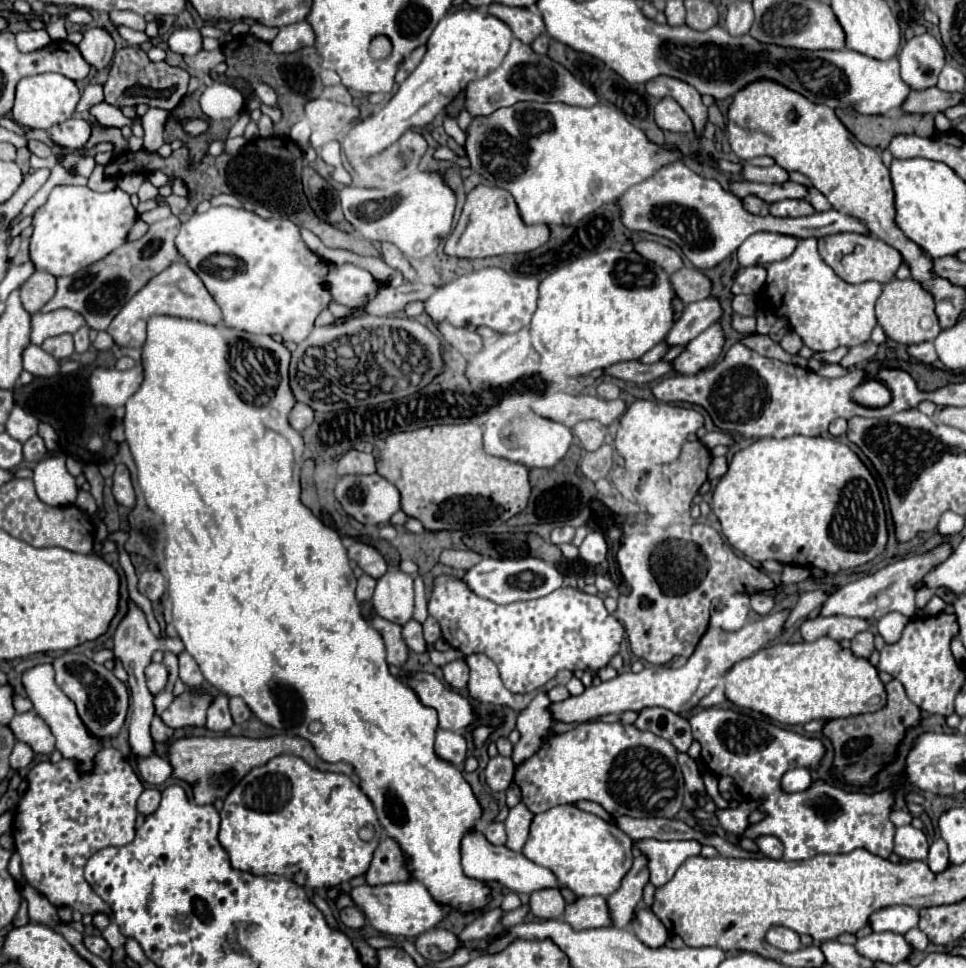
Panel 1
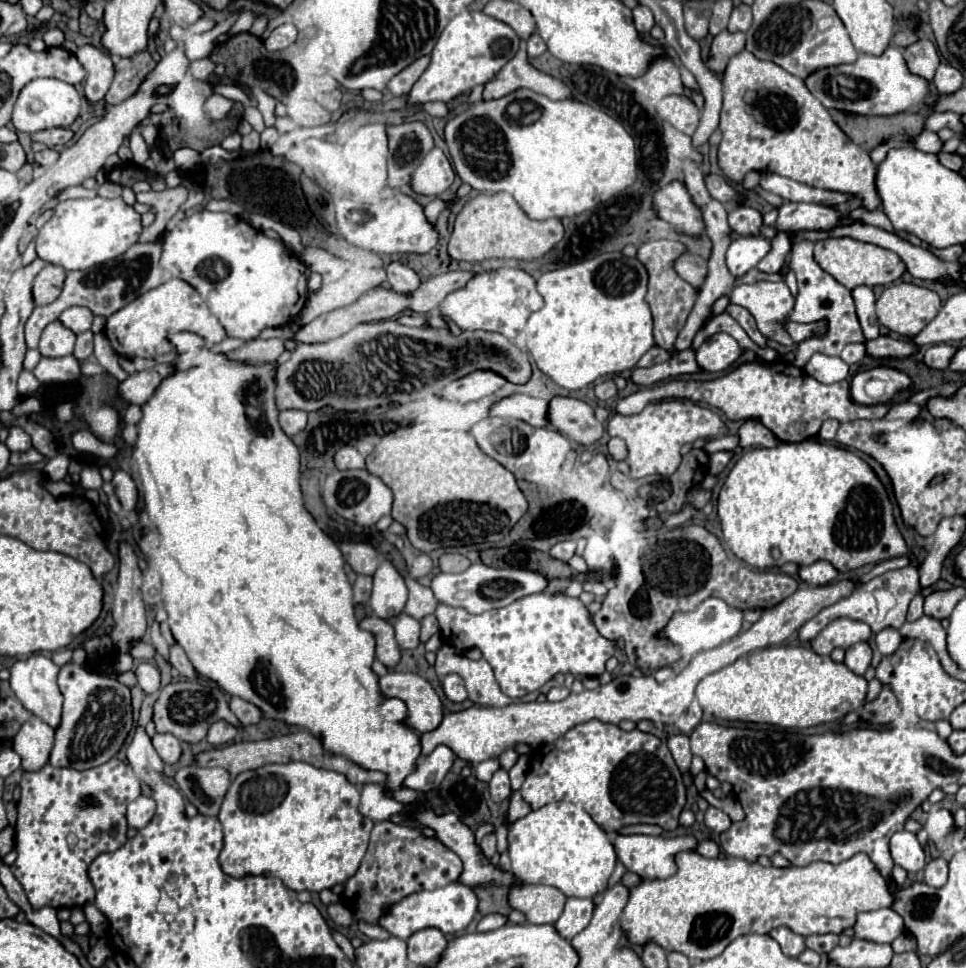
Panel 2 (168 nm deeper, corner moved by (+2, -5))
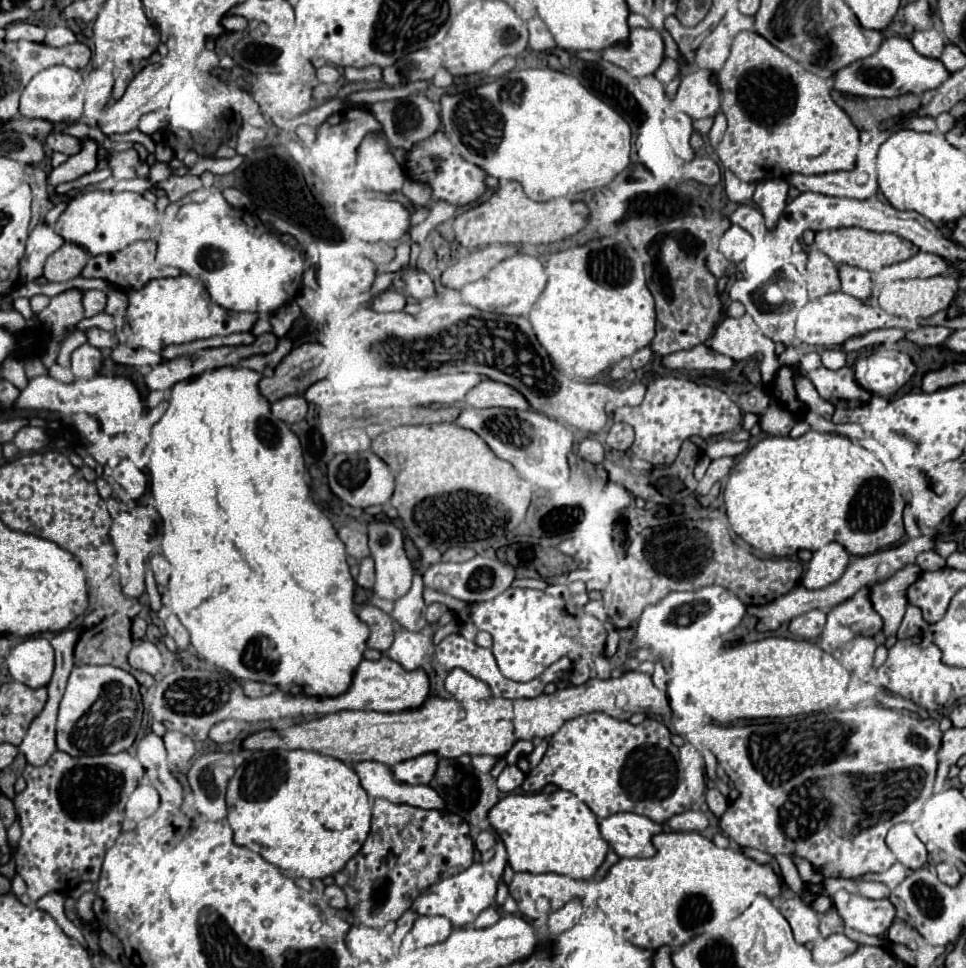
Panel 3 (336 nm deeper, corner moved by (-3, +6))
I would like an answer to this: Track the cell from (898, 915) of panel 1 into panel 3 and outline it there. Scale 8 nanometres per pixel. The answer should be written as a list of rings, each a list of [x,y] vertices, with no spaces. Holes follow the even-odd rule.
[[[852,896],[848,908],[842,910],[840,916],[844,918],[846,926],[858,932],[870,936],[884,936],[896,918],[896,908],[888,898],[870,900],[864,896]]]

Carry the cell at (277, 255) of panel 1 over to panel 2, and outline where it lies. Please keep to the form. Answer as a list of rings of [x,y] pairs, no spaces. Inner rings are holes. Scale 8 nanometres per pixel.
[[[207,209],[191,213],[189,217],[181,219],[173,231],[165,233],[161,243],[161,267],[171,271],[173,277],[183,279],[193,289],[197,289],[229,337],[239,337],[245,341],[255,339],[263,329],[291,323],[303,309],[307,297],[307,267],[281,241],[267,237],[259,229],[253,229],[245,219],[237,215],[213,213]]]

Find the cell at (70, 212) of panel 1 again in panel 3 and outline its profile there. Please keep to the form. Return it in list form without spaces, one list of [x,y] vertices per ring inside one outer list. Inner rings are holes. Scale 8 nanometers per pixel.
[[[88,190],[72,200],[68,200],[66,210],[62,212],[62,216],[58,218],[58,222],[54,224],[54,232],[58,232],[58,236],[64,238],[64,242],[76,244],[80,248],[84,248],[90,256],[98,256],[98,254],[110,254],[110,252],[118,252],[122,248],[126,248],[132,242],[138,240],[152,240],[158,236],[158,214],[152,202],[148,202],[144,196],[134,194],[134,192],[112,192],[112,190]]]

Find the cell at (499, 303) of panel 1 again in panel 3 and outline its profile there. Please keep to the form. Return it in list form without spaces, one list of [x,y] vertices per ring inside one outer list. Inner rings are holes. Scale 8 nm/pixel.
[[[516,254],[516,256],[506,258],[500,264],[496,264],[482,280],[466,284],[460,290],[460,296],[462,296],[462,302],[466,302],[478,310],[484,310],[484,312],[526,316],[530,312],[534,300],[538,300],[538,296],[542,294],[544,286],[546,286],[546,272],[544,272],[544,266],[540,264],[540,260],[534,256],[528,256],[528,254]]]

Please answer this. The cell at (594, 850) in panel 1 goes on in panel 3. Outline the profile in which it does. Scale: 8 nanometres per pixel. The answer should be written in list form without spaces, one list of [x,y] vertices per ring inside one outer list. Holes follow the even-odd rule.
[[[566,790],[552,794],[510,794],[488,812],[488,822],[504,840],[514,872],[556,872],[574,880],[590,880],[610,852],[610,844],[598,832],[594,812]]]

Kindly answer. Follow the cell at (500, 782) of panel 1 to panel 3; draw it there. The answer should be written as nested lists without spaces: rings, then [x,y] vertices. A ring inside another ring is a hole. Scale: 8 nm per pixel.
[[[506,766],[502,770],[502,774],[498,776],[498,788],[502,792],[512,792],[512,790],[516,790],[524,782],[524,778],[526,778],[526,774],[520,772],[518,766]]]

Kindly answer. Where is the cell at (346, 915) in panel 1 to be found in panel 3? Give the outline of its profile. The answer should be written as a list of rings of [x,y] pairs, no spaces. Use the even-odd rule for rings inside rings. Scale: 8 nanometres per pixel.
[[[336,884],[334,886],[326,886],[326,890],[324,890],[324,896],[326,896],[326,900],[328,900],[328,904],[332,906],[332,908],[346,908],[346,894],[342,892],[342,888],[338,888]]]

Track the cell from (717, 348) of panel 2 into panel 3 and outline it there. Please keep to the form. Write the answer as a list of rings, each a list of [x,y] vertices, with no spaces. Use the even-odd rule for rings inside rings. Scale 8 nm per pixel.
[[[746,314],[720,322],[710,338],[710,348],[732,360],[748,360],[756,354],[766,356],[768,352],[774,354],[774,342],[766,340],[766,336],[754,328],[754,320]]]

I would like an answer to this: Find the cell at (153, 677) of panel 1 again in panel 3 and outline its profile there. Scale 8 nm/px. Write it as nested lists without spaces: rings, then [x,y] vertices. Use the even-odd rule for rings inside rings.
[[[140,642],[138,646],[132,648],[130,656],[130,666],[136,670],[144,670],[150,676],[158,676],[162,672],[162,654],[152,642]]]

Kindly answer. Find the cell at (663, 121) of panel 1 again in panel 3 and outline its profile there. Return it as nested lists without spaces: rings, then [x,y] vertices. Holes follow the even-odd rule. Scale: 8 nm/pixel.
[[[694,68],[694,72],[682,76],[672,104],[692,120],[714,116],[720,110],[720,92],[714,72]]]

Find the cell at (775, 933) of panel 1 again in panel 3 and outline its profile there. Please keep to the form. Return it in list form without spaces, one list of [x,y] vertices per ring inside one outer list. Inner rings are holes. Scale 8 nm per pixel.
[[[790,896],[790,898],[782,900],[778,908],[780,908],[782,916],[788,920],[796,942],[808,944],[808,942],[816,942],[820,938],[820,932],[818,932],[820,916],[808,904],[804,904],[804,900],[800,896]]]

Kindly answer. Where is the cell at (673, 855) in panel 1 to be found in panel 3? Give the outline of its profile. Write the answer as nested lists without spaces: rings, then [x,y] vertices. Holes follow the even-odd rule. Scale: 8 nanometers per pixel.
[[[620,812],[600,820],[600,832],[620,858],[650,858],[656,852],[652,838],[662,832],[662,826],[646,816]]]

